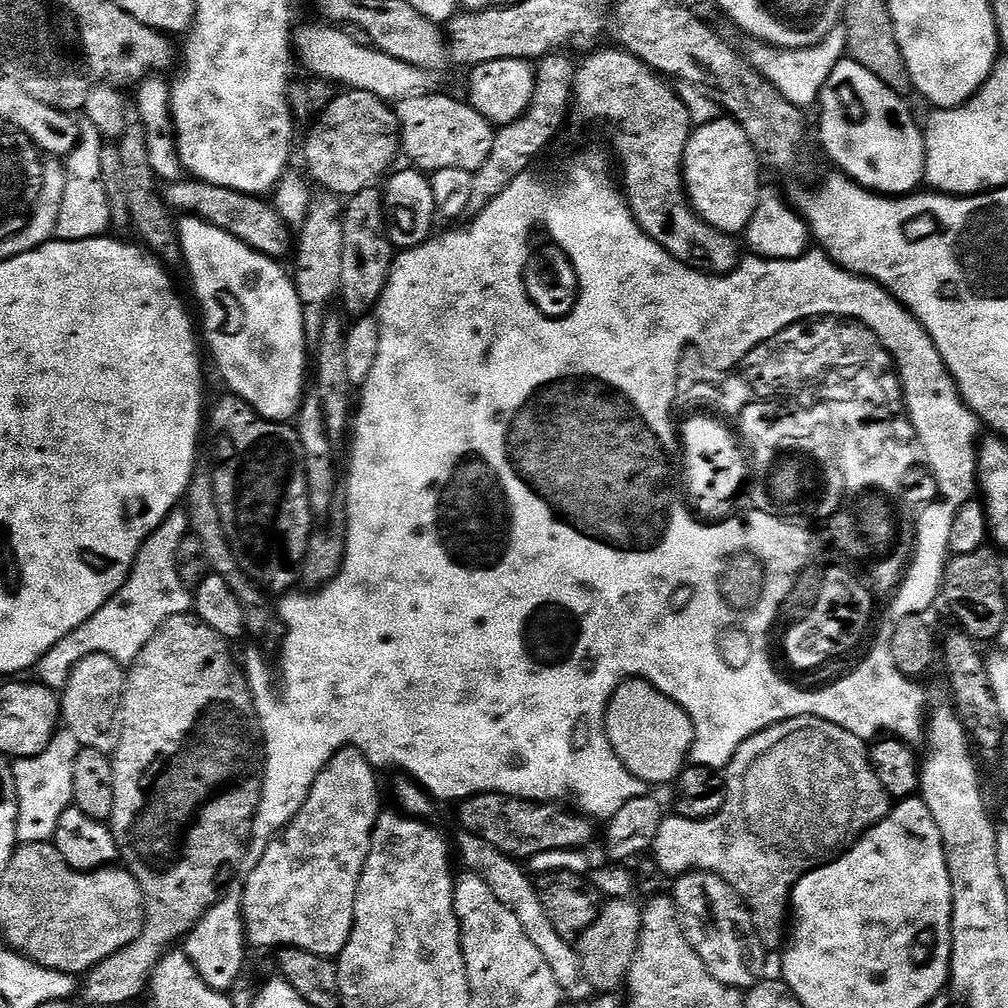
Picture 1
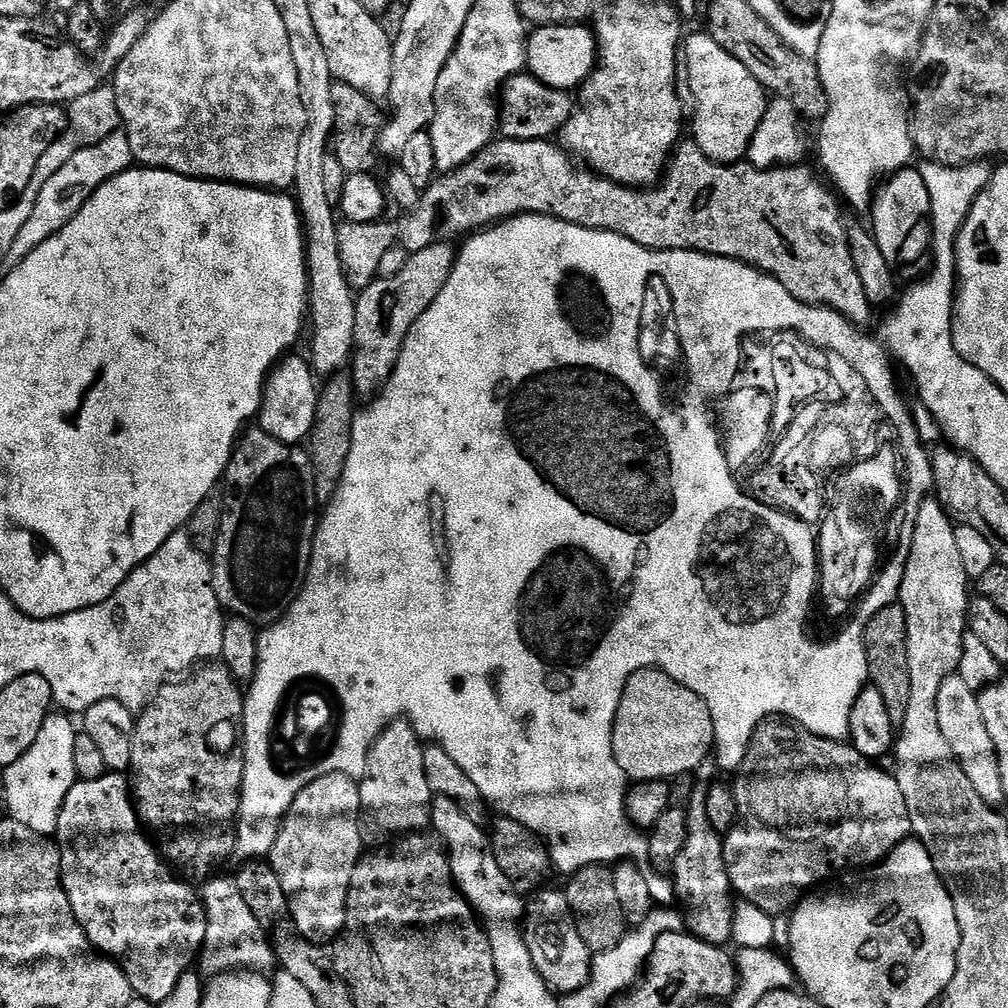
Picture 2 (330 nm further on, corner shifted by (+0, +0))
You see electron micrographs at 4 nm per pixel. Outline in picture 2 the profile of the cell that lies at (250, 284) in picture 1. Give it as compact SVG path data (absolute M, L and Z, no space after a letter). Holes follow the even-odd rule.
M289 354L268 374L264 383L264 397L258 413L258 427L266 434L278 438L283 444L299 445L307 441L312 434L314 414L316 413L316 398L318 395L318 380L312 371L312 365L297 354Z

